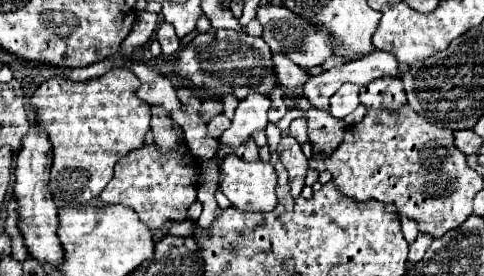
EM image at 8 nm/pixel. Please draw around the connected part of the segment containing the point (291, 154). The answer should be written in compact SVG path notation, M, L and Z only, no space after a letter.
M287 136L287 138L281 138L279 146L277 146L277 154L289 174L289 186L291 186L291 194L293 196L299 196L301 194L301 188L305 186L305 174L307 174L307 158L301 150L301 146L297 144L295 138Z

